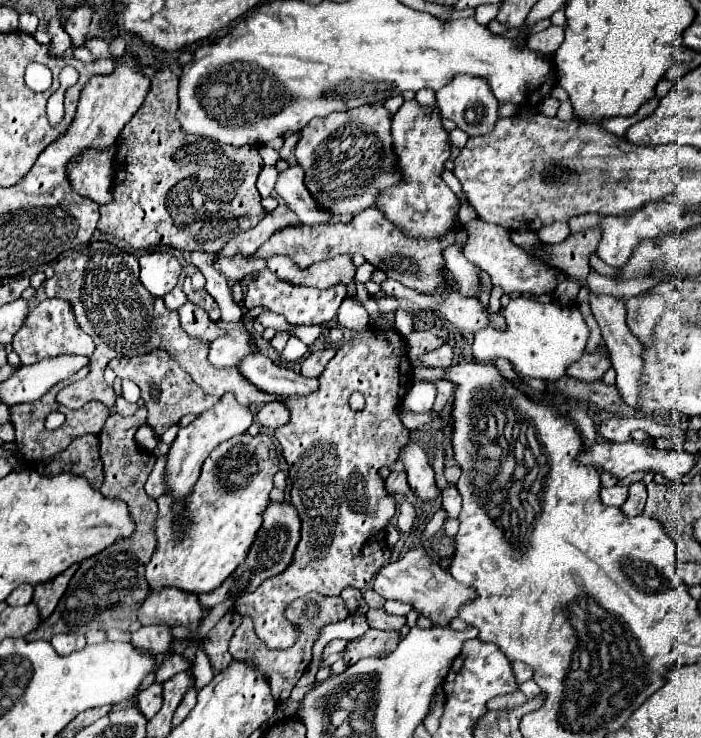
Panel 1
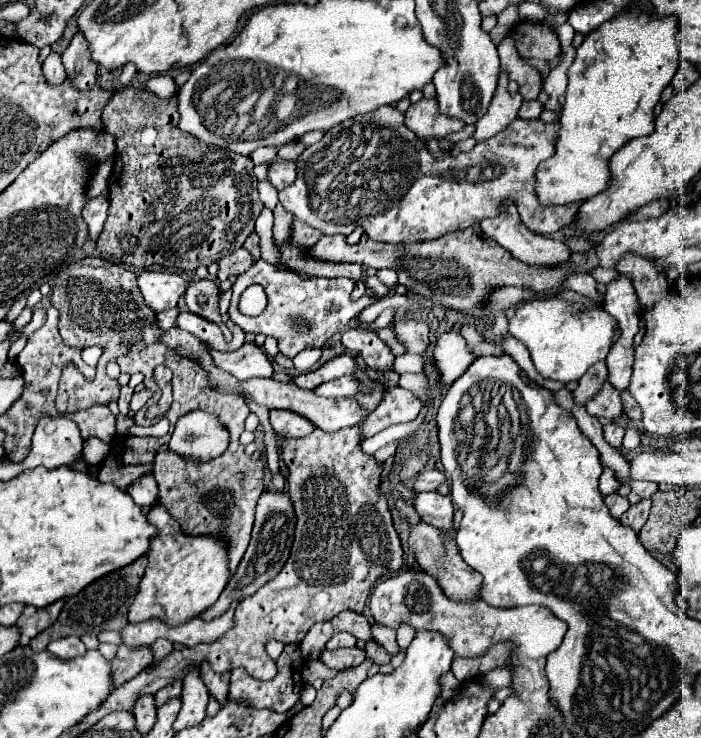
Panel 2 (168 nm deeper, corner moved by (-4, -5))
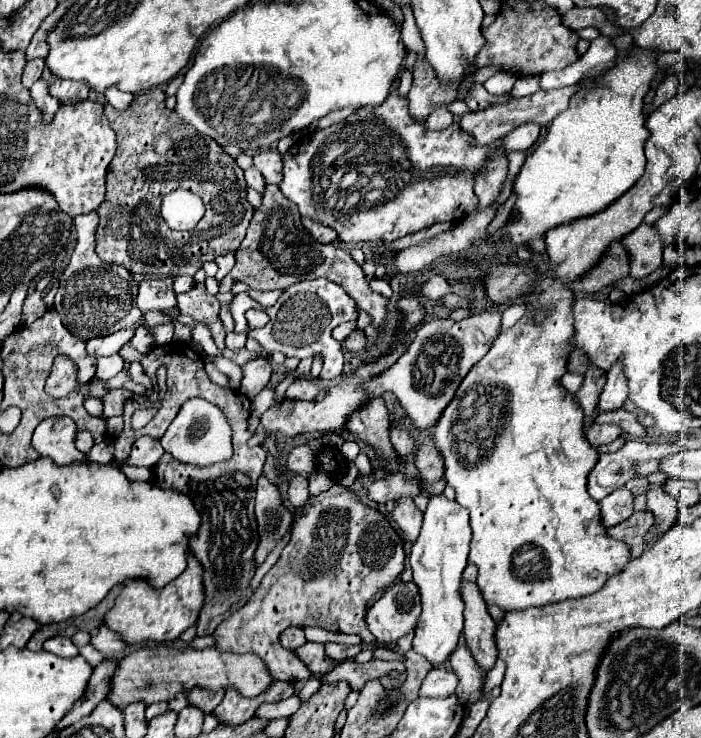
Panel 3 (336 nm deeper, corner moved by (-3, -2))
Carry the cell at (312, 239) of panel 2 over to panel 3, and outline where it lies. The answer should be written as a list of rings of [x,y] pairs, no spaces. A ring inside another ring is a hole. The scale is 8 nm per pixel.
[[[303,218],[303,226],[311,232],[311,236],[313,236],[315,240],[319,240],[319,242],[323,242],[323,244],[331,244],[331,242],[335,242],[335,240],[339,238],[333,228],[323,226],[323,224],[319,224],[319,222],[313,222],[311,218]]]

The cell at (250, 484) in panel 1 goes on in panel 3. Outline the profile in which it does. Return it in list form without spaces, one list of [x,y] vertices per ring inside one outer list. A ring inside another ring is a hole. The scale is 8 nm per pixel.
[[[189,554],[189,566],[185,568],[185,572],[161,590],[151,588],[145,580],[131,580],[129,584],[125,584],[121,594],[115,598],[113,608],[105,614],[105,626],[117,632],[119,638],[123,638],[129,646],[137,646],[147,640],[173,642],[197,622],[201,606],[203,606],[201,566],[193,558],[193,554]]]

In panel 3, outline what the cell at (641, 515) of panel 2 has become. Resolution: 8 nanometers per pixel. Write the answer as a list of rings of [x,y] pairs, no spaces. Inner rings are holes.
[[[635,512],[629,520],[609,528],[607,536],[615,538],[615,540],[623,540],[629,546],[631,558],[639,558],[643,554],[643,536],[647,534],[647,530],[653,526],[653,518],[651,512]]]

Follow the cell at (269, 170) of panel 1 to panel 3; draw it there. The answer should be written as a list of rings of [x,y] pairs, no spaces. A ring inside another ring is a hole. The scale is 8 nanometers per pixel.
[[[397,82],[387,100],[379,106],[359,108],[339,124],[315,130],[299,140],[283,158],[283,194],[299,206],[301,216],[331,226],[343,242],[387,242],[429,228],[437,222],[455,222],[463,214],[477,208],[473,192],[473,172],[487,160],[489,150],[501,146],[501,140],[491,146],[469,146],[471,134],[451,124],[445,130],[427,130],[425,120],[415,120],[407,110],[407,98],[399,96]],[[315,162],[315,182],[311,163]]]

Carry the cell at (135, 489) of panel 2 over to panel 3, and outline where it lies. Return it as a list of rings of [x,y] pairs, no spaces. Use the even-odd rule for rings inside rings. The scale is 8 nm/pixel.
[[[123,464],[121,470],[125,472],[125,476],[127,476],[129,480],[143,480],[143,482],[149,482],[149,480],[151,480],[151,470],[149,470],[149,468],[135,468],[135,466]]]

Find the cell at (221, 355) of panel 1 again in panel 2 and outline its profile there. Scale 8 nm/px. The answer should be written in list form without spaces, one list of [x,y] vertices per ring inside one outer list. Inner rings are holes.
[[[244,343],[238,351],[222,353],[210,348],[214,363],[218,369],[234,375],[236,379],[252,379],[252,377],[270,377],[272,363],[266,359],[266,353],[256,343]]]

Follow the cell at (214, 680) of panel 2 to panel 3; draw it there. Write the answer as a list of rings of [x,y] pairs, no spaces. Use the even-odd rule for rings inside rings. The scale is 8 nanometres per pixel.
[[[193,688],[187,692],[187,700],[189,700],[189,706],[195,706],[195,708],[203,710],[203,714],[209,714],[223,700],[223,694],[225,694],[223,690],[209,692],[203,688]]]

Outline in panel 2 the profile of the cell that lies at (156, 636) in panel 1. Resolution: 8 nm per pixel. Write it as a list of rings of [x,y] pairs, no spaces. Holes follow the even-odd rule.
[[[120,645],[116,657],[112,659],[114,687],[130,681],[142,669],[146,669],[150,663],[152,663],[152,649],[148,645],[144,645],[144,647],[124,647],[124,645]]]

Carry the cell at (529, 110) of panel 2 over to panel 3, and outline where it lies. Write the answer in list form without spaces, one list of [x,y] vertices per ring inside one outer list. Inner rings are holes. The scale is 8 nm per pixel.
[[[579,84],[559,88],[559,90],[549,90],[549,92],[539,90],[531,96],[525,96],[525,98],[513,98],[509,104],[497,104],[497,106],[487,106],[487,108],[477,110],[477,112],[467,112],[467,114],[461,116],[461,128],[473,136],[475,146],[489,146],[489,144],[503,138],[505,134],[509,134],[513,128],[517,128],[521,124],[535,122],[539,126],[549,126],[551,120],[569,106],[571,96],[577,94],[579,90],[581,90]]]

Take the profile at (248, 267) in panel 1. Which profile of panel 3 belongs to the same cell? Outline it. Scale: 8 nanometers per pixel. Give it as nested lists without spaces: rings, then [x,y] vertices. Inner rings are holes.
[[[223,254],[223,256],[217,256],[215,262],[217,262],[217,266],[219,266],[215,278],[217,278],[217,280],[223,280],[223,276],[229,274],[229,270],[235,266],[235,254]]]

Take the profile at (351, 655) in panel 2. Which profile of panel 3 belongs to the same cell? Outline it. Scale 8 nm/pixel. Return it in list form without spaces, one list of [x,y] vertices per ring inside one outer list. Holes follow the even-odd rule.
[[[305,642],[301,648],[293,650],[295,656],[307,666],[307,670],[311,674],[325,674],[329,670],[333,670],[337,664],[333,664],[325,652],[323,652],[323,644],[315,644],[315,642]]]

